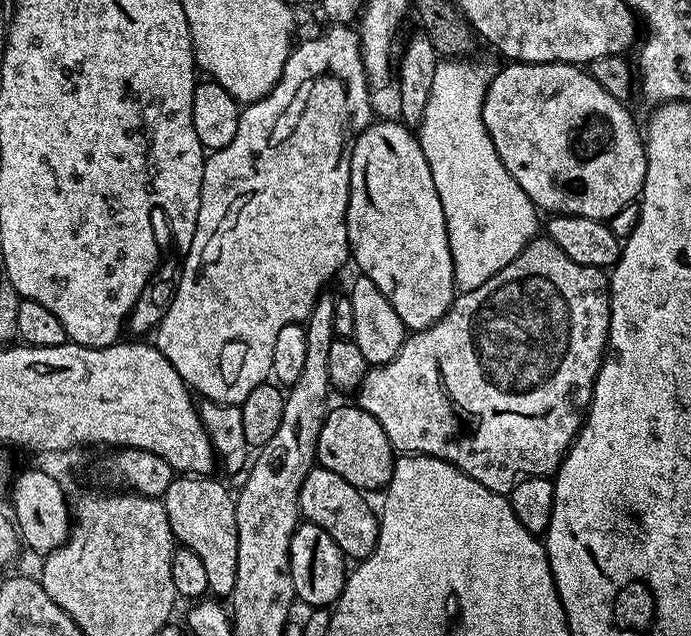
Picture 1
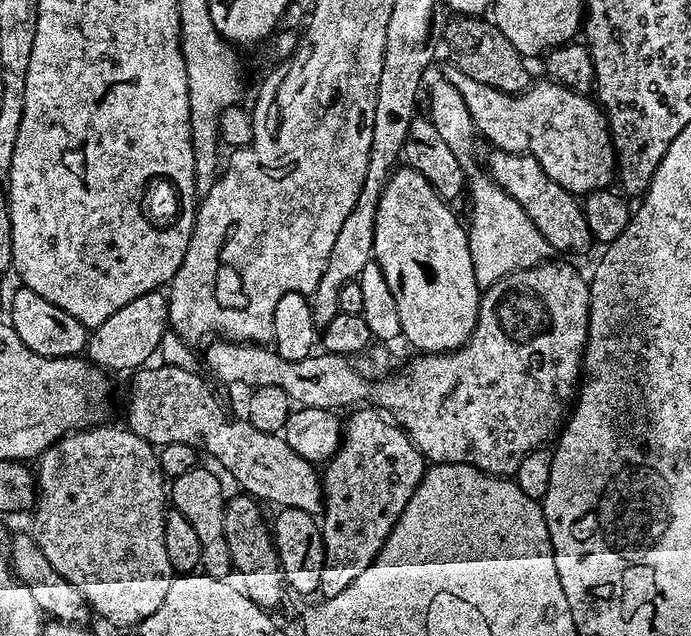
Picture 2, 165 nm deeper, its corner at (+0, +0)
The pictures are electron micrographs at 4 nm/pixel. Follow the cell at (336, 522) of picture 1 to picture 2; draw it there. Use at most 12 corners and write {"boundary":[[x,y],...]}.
{"boundary":[[197,371],[131,373],[128,431],[205,448],[257,501],[313,514],[322,476],[228,420]]}

